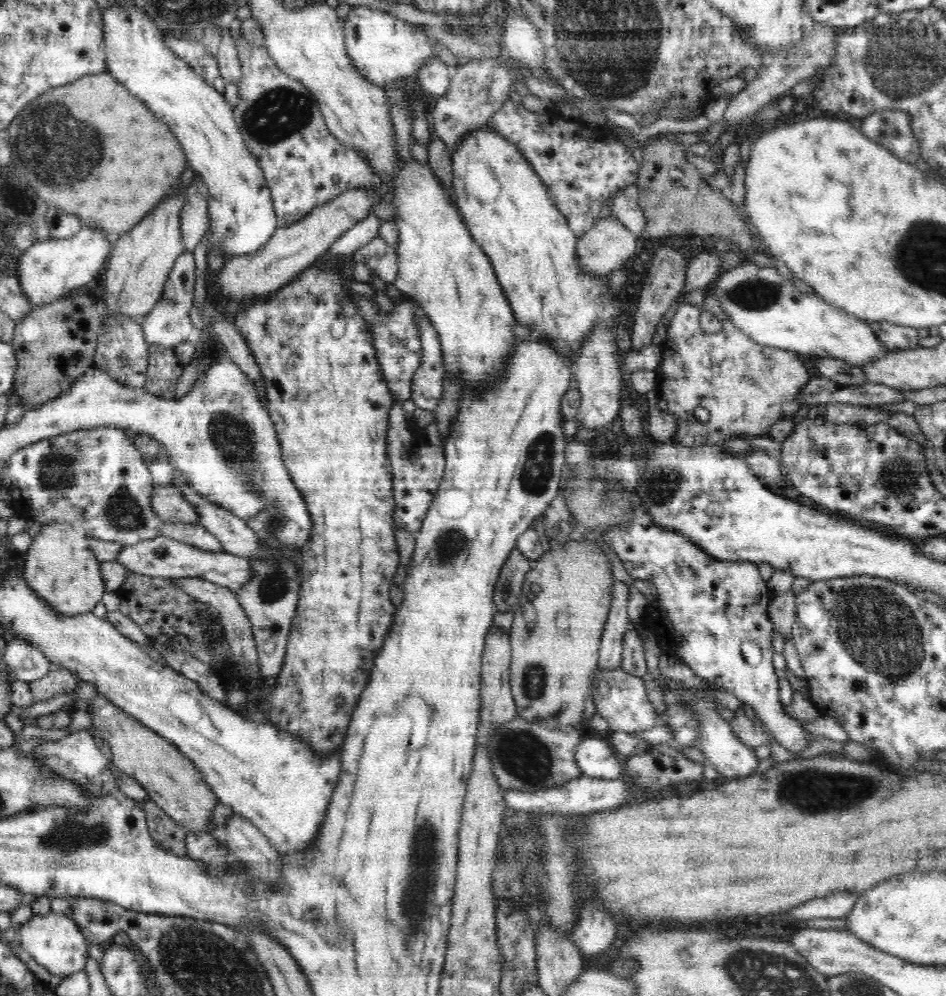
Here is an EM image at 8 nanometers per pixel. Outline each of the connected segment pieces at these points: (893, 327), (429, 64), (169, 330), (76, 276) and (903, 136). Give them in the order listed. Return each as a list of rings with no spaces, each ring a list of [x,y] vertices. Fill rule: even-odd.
[[[870,321],[874,334],[882,341],[885,350],[903,351],[920,348],[918,329],[890,323],[888,321]]]
[[[431,57],[426,60],[424,66],[420,66],[416,77],[416,82],[426,93],[434,97],[442,97],[450,88],[450,78],[452,69],[443,63],[438,57]]]
[[[191,252],[182,253],[173,264],[167,276],[163,295],[154,308],[139,319],[141,329],[148,344],[160,344],[172,347],[188,340],[194,326],[190,321],[189,310],[193,306],[194,288],[196,288],[196,262]]]
[[[83,226],[80,232],[63,239],[47,239],[44,242],[32,244],[22,251],[16,268],[17,279],[21,292],[29,300],[31,307],[36,309],[64,297],[74,288],[88,284],[94,278],[99,278],[98,271],[108,254],[112,252],[108,231],[103,228]]]
[[[880,110],[863,118],[861,131],[871,141],[894,152],[910,164],[921,158],[919,144],[911,129],[910,116],[900,110]]]

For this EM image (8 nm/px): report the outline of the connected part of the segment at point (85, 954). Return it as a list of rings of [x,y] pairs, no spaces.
[[[50,911],[45,915],[34,915],[18,932],[17,942],[30,957],[52,975],[67,977],[82,972],[89,960],[90,943],[82,935],[82,930],[74,920],[64,914]]]

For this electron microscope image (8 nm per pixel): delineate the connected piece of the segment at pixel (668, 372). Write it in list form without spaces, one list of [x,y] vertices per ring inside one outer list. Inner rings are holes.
[[[707,293],[705,297],[705,303],[703,306],[695,306],[694,304],[682,302],[676,308],[677,312],[673,316],[671,323],[667,326],[667,338],[666,342],[662,345],[663,358],[658,368],[656,368],[656,375],[658,375],[658,389],[655,396],[661,397],[667,402],[667,409],[669,412],[675,414],[677,418],[677,432],[673,436],[674,441],[681,446],[687,448],[698,448],[698,446],[715,446],[716,448],[725,448],[725,452],[728,452],[724,443],[729,438],[743,438],[743,436],[758,436],[759,434],[764,437],[769,437],[767,432],[769,428],[776,424],[780,419],[784,418],[796,418],[804,414],[807,408],[806,404],[801,404],[797,400],[797,392],[801,386],[804,386],[811,378],[808,375],[806,366],[800,360],[799,353],[792,352],[790,350],[784,350],[780,348],[772,348],[762,346],[757,342],[754,342],[749,336],[746,336],[741,330],[734,328],[734,325],[730,322],[728,315],[720,308],[719,302],[715,299],[711,293]],[[702,312],[711,312],[722,324],[722,330],[719,332],[708,333],[700,327],[700,316]]]

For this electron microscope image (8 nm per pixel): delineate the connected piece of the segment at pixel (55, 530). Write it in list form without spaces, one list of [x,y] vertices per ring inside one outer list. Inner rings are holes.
[[[74,509],[63,510],[58,521],[42,526],[26,553],[23,570],[26,585],[64,616],[92,613],[105,593],[101,564],[87,543],[90,537],[84,528],[84,514]]]

